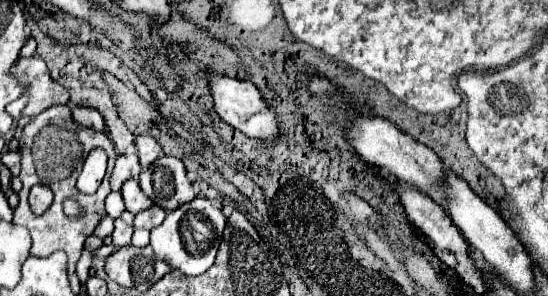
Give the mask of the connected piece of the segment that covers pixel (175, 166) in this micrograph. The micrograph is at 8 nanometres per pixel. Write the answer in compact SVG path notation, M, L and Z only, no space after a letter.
M162 155L146 171L140 173L140 187L154 205L174 211L192 201L194 189L186 177L186 167L180 159Z

